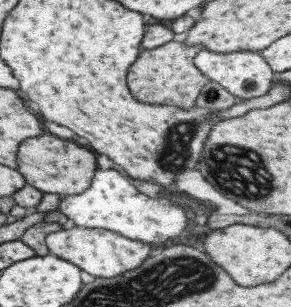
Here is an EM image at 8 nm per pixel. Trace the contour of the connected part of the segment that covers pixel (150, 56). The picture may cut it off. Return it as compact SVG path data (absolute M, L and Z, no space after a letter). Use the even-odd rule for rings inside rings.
M168 41L151 50L140 50L126 76L126 85L134 99L141 104L172 105L180 109L194 106L202 86L209 81L193 66L193 58L200 50L202 46L187 46L184 41Z

